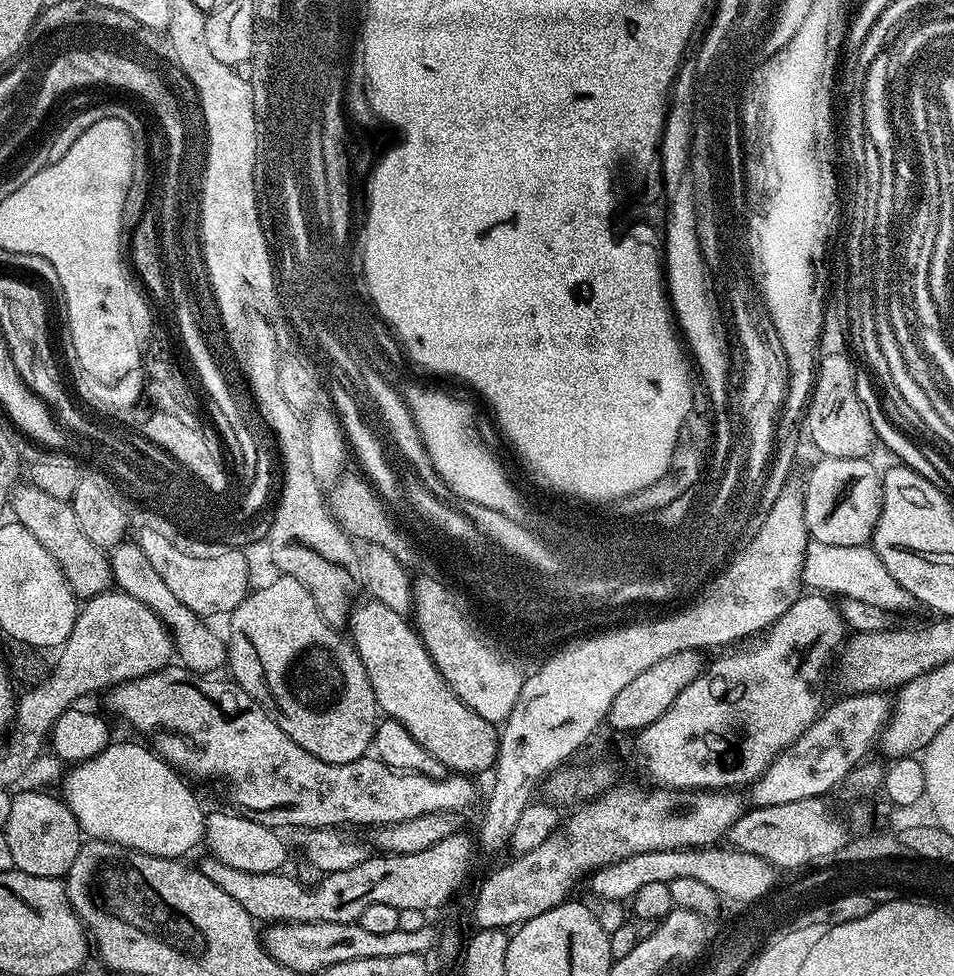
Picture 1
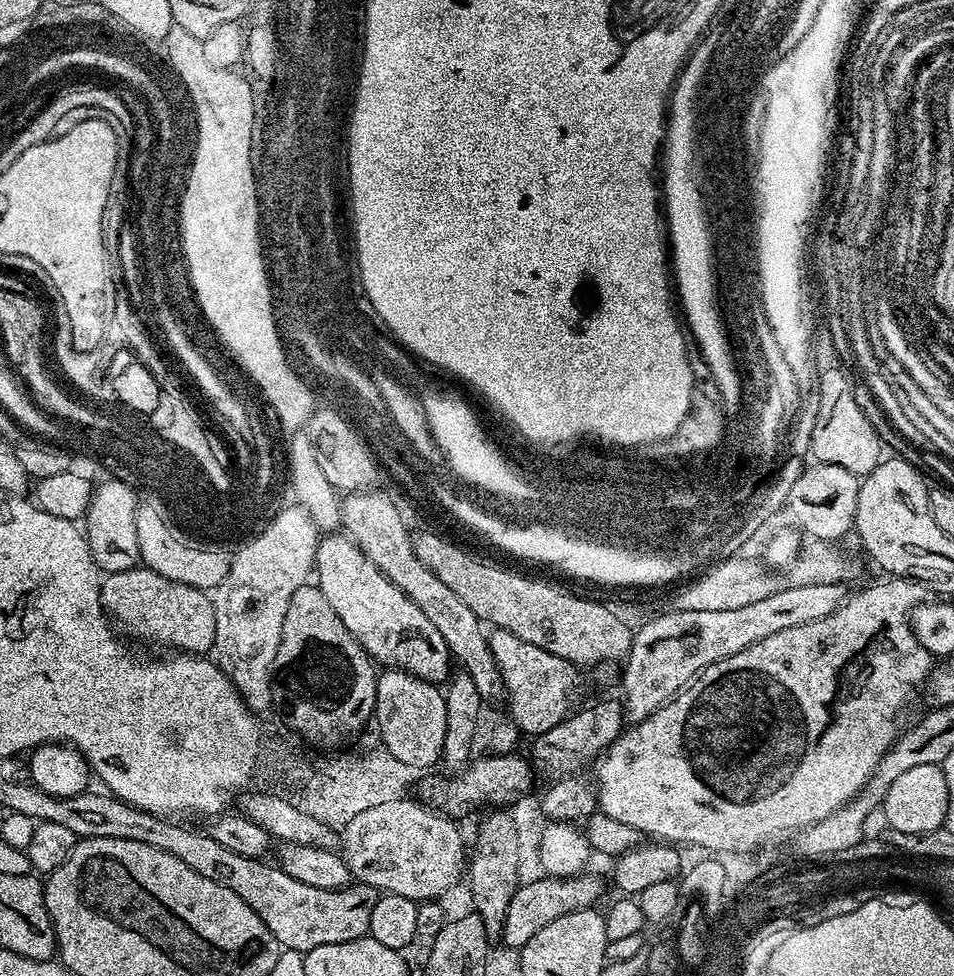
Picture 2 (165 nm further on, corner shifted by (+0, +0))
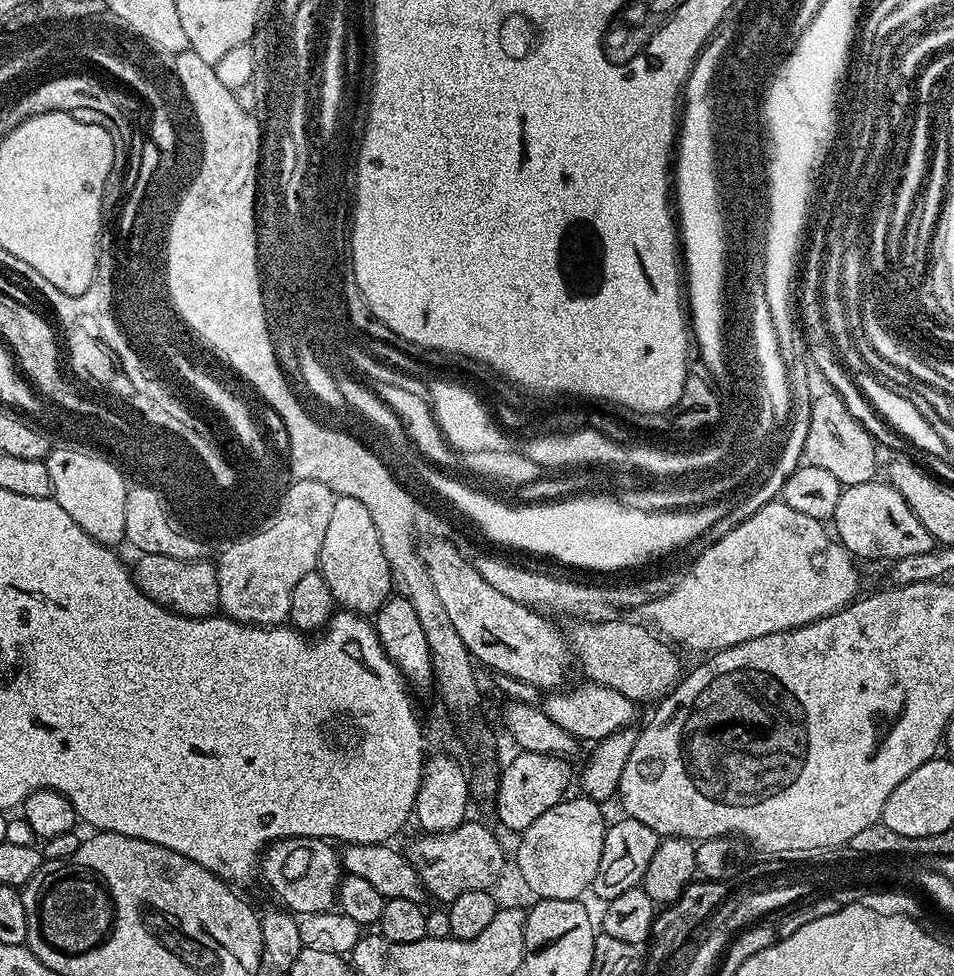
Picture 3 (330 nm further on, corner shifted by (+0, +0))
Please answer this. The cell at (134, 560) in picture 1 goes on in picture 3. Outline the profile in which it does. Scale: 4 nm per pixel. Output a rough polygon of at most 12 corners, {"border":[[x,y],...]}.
{"border":[[53,447],[52,496],[99,544],[126,530],[127,482],[102,460]]}

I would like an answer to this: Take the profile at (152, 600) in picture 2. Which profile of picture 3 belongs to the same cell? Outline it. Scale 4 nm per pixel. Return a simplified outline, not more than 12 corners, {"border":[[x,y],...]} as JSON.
{"border":[[139,557],[134,579],[154,602],[201,620],[220,591],[207,559]]}

